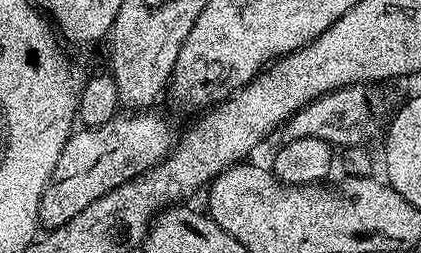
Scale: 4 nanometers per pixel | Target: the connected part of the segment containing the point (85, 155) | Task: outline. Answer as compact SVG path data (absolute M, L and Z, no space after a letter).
M137 109L132 113L118 113L107 125L102 127L86 127L74 130L63 145L63 153L55 165L55 173L51 173L49 184L45 186L43 197L39 201L38 224L42 228L52 229L62 227L75 213L83 213L91 201L111 193L119 185L129 183L144 171L150 171L156 163L161 162L175 146L173 127L161 115L156 115L153 109Z

